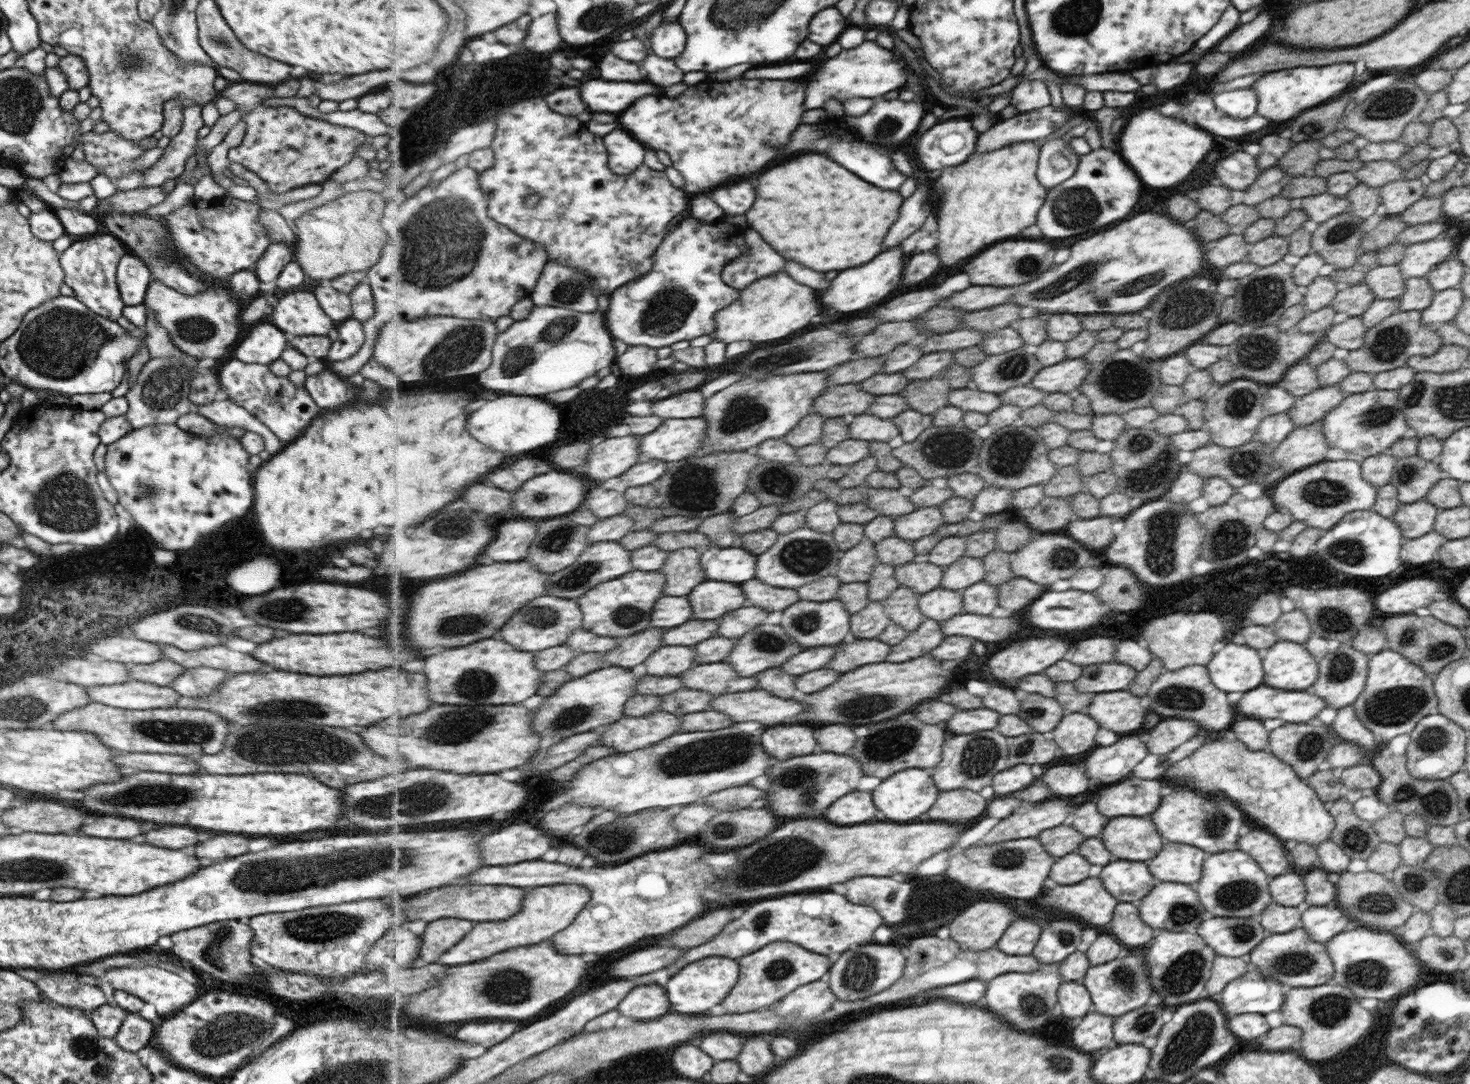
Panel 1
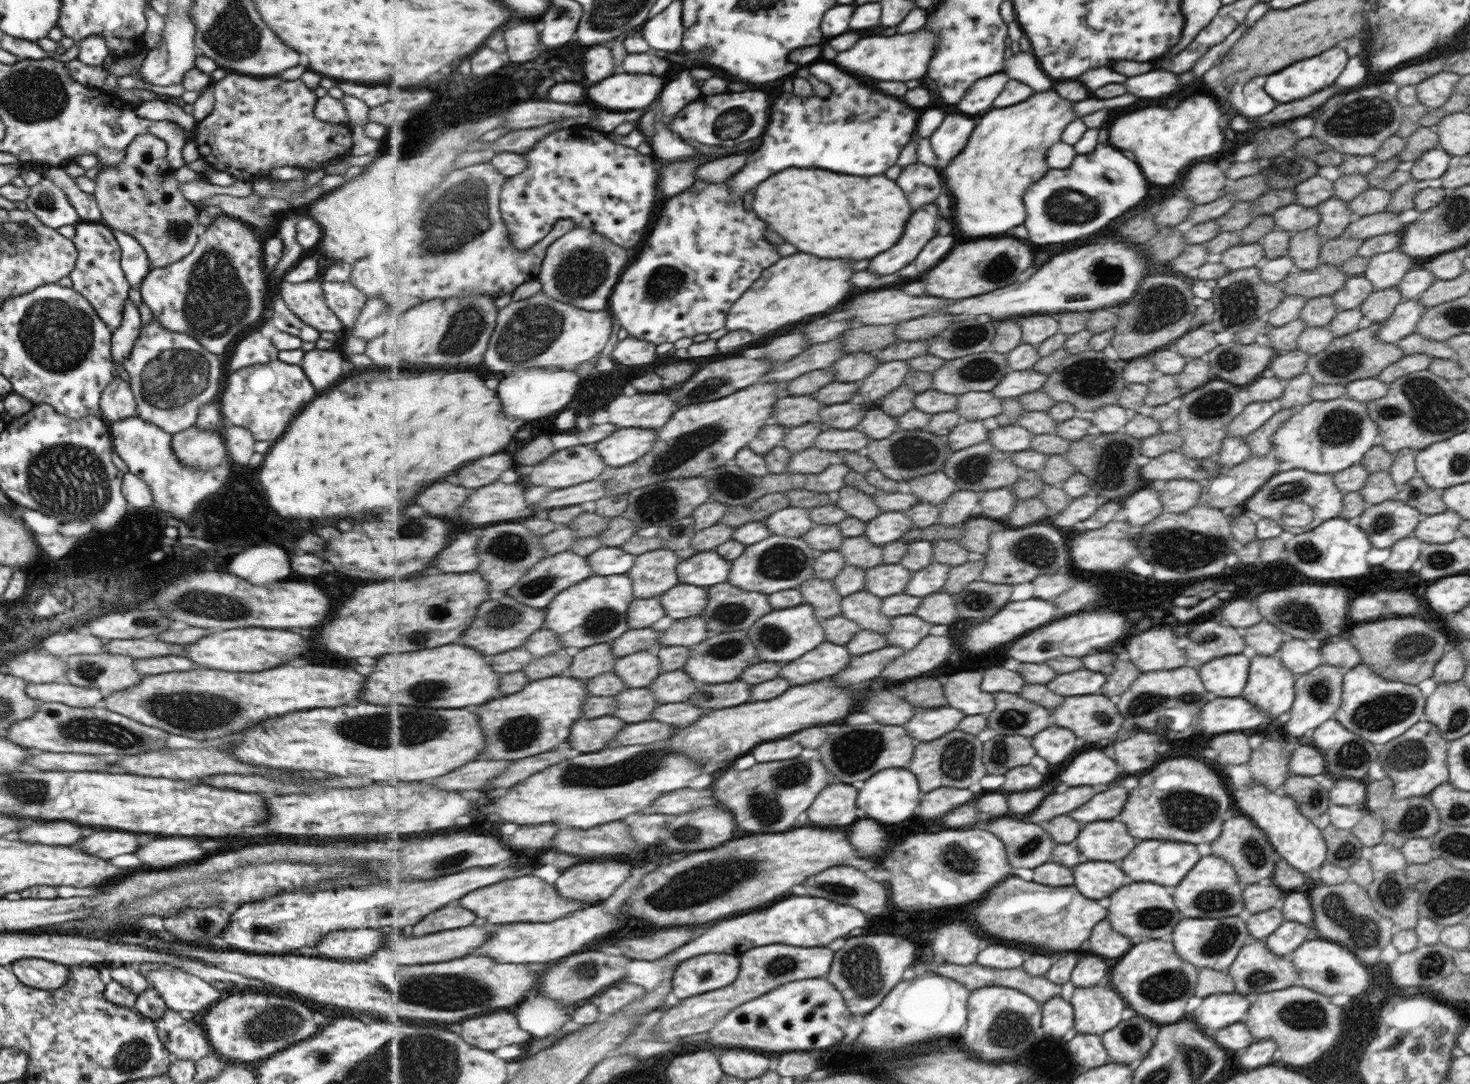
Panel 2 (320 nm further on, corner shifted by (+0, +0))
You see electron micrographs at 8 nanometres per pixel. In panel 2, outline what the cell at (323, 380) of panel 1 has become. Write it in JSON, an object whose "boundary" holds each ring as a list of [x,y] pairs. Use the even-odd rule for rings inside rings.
{"boundary":[[[314,348],[304,352],[299,365],[307,380],[319,394],[319,390],[327,390],[341,378],[341,374],[343,374],[341,362],[343,360],[346,360],[345,355],[336,351]]]}

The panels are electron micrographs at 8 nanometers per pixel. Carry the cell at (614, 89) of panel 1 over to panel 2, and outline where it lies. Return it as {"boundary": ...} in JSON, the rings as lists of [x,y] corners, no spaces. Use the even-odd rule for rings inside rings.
{"boundary":[[[617,74],[589,90],[591,100],[609,110],[641,110],[651,106],[663,92],[665,80],[653,74]]]}

